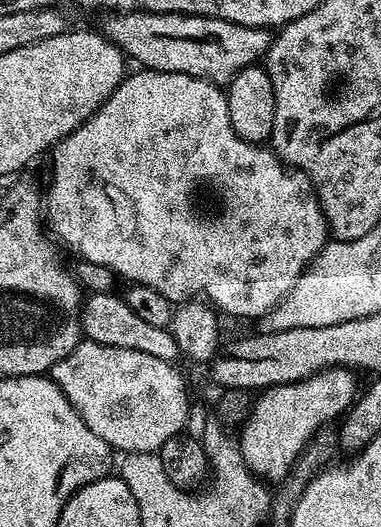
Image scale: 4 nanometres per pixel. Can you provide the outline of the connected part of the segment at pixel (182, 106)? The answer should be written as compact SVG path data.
M141 69L136 73L140 74L129 73L127 77L125 77L124 81L120 83L119 88L94 112L94 116L90 116L90 120L83 122L77 130L70 132L70 136L61 138L60 141L52 147L50 151L50 157L52 157L52 175L48 178L48 194L46 190L42 198L42 210L46 218L48 214L48 222L46 221L47 229L51 231L61 243L64 241L70 249L77 250L77 252L80 253L79 257L83 259L83 261L93 262L102 268L110 268L113 274L119 276L121 279L129 278L127 280L129 283L154 288L154 292L162 292L162 296L166 296L166 300L170 300L174 304L183 304L201 298L203 301L215 307L217 311L223 312L223 310L225 310L226 313L237 314L240 318L263 319L264 315L271 312L272 309L288 295L290 290L294 288L296 281L304 275L309 264L319 256L320 251L323 250L326 243L330 241L328 222L324 218L324 213L320 207L320 201L316 198L316 190L312 187L312 182L301 170L285 166L284 163L277 158L275 150L264 144L242 140L238 136L238 132L234 132L234 128L230 124L228 95L217 83L207 82L201 78L186 76L185 74L171 74L170 72L158 72L157 70Z

